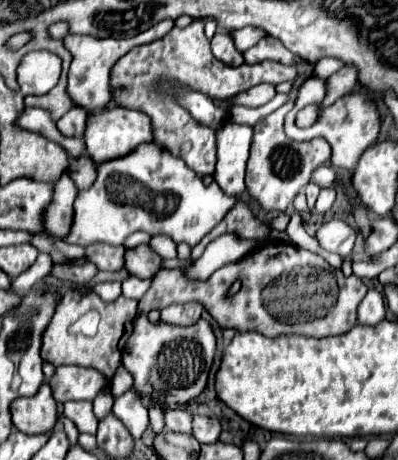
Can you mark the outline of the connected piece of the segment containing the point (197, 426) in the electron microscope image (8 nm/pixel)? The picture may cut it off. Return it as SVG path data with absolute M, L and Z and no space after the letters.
M195 415L195 419L193 419L193 437L199 443L215 443L215 441L219 441L221 431L223 429L221 429L217 419Z

